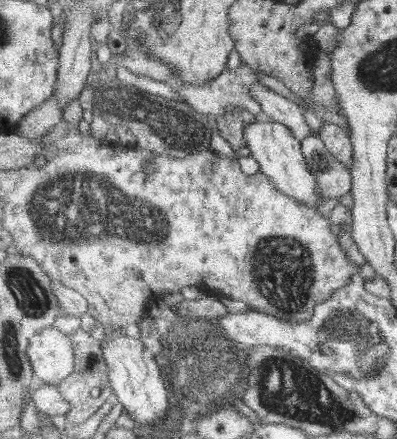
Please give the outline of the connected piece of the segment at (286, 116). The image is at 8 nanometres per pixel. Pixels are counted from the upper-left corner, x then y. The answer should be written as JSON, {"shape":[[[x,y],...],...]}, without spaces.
{"shape":[[[253,85],[251,94],[255,100],[260,102],[265,115],[271,117],[273,121],[279,121],[283,125],[289,126],[297,140],[303,142],[313,135],[311,127],[307,125],[303,117],[304,109],[301,105],[294,103],[287,97],[281,97],[268,87],[262,89]]]}

